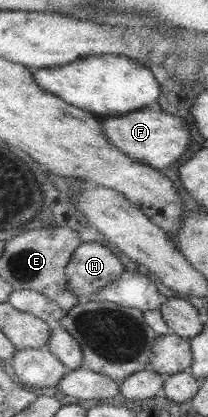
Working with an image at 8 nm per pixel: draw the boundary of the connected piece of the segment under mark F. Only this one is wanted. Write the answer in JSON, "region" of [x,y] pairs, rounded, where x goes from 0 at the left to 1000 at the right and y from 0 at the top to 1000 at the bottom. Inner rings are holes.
{"region":[[[620,269],[572,281],[481,281],[500,285],[505,324],[538,336],[567,355],[582,355],[615,374],[678,384],[692,393],[774,405],[788,398],[837,393],[885,374],[904,360],[904,345],[923,341],[913,297],[856,278],[798,273],[798,269]]]}

